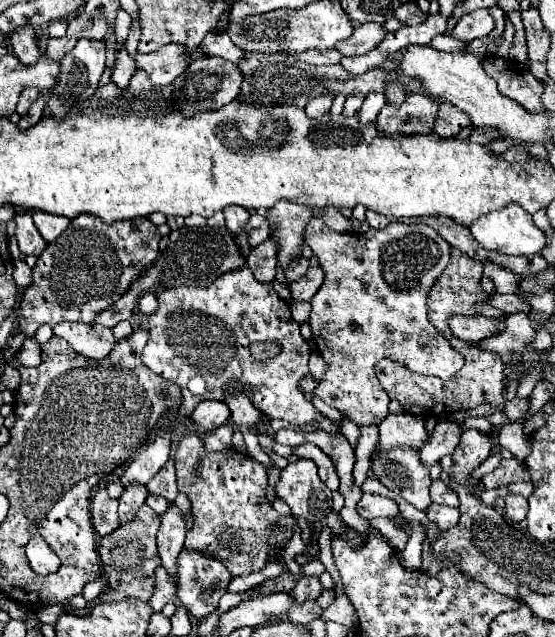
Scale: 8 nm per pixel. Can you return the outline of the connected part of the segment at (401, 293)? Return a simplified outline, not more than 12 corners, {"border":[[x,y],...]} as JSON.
{"border":[[428,224],[338,234],[324,268],[314,388],[354,424],[388,416],[382,358],[452,378],[464,356],[426,298],[450,260]]}

